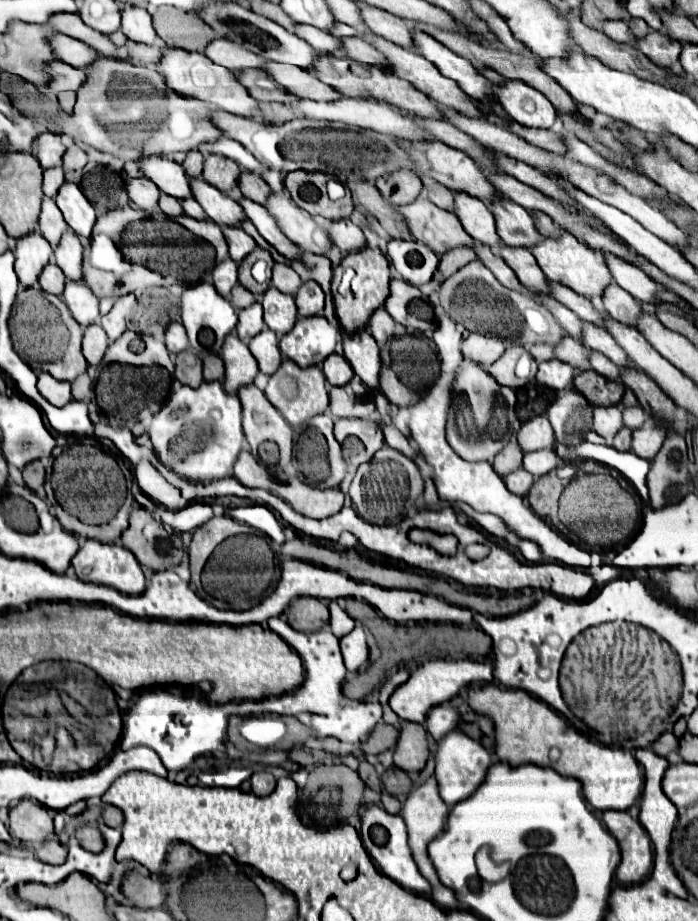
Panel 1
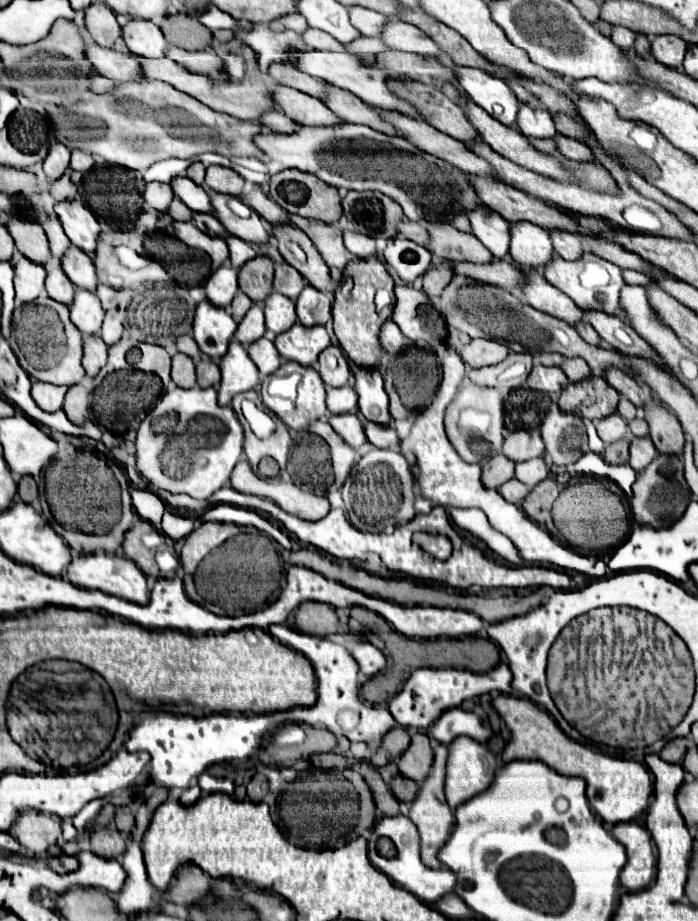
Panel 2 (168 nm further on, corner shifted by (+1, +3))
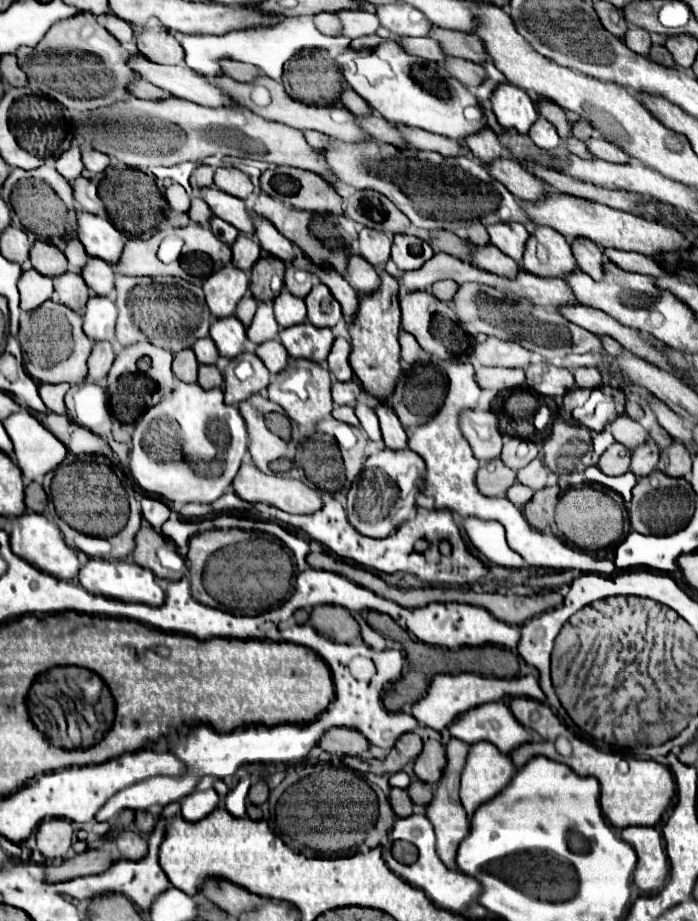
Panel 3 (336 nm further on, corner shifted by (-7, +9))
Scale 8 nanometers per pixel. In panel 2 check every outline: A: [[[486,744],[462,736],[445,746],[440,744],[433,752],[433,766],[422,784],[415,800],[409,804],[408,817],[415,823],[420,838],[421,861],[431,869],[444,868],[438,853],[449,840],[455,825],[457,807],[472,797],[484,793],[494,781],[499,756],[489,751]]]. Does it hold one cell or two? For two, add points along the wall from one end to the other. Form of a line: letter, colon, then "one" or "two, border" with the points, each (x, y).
A: two, border (448, 746), (443, 791), (448, 806), (454, 811)

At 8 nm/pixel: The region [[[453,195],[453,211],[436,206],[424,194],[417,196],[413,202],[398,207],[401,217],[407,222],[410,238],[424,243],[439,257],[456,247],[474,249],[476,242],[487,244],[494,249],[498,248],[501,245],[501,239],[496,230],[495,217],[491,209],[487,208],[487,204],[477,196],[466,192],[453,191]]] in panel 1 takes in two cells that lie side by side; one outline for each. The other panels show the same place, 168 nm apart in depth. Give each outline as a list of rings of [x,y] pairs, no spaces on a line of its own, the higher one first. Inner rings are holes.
[[[453,191],[453,195],[453,213],[456,214],[464,231],[475,242],[487,244],[494,249],[498,248],[501,239],[496,230],[495,217],[491,209],[487,208],[487,204],[477,196],[466,192]]]
[[[424,194],[398,210],[407,222],[410,238],[424,243],[439,257],[456,247],[475,247],[475,240],[464,231],[456,214],[436,206]]]

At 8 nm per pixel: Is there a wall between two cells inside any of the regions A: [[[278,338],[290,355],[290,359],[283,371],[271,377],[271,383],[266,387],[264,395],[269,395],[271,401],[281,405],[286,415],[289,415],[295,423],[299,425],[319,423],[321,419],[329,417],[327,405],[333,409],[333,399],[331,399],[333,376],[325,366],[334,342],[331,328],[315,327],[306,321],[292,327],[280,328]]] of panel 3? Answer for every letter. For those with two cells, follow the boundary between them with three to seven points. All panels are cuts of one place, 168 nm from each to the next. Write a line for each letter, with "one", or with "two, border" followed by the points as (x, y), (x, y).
A: two, border (290, 358), (304, 357), (324, 364)

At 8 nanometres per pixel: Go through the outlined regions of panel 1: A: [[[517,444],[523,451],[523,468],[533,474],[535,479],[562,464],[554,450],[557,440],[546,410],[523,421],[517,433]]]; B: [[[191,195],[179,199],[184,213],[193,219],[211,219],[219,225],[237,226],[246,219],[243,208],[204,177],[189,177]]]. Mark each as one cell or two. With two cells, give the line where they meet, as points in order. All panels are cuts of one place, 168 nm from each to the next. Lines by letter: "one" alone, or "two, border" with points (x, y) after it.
A: two, border (554, 448), (543, 447), (523, 453)
B: two, border (190, 195), (197, 201), (208, 218)

